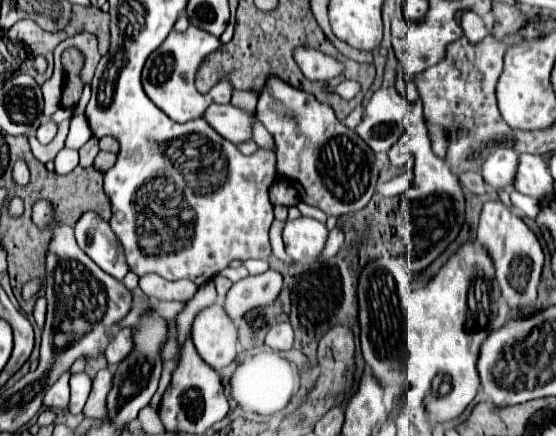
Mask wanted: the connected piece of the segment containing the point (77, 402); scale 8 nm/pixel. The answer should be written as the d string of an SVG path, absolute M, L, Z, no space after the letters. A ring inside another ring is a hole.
M85 372L73 374L71 376L71 400L69 400L69 408L67 410L71 414L81 414L89 392L91 392L91 378Z

